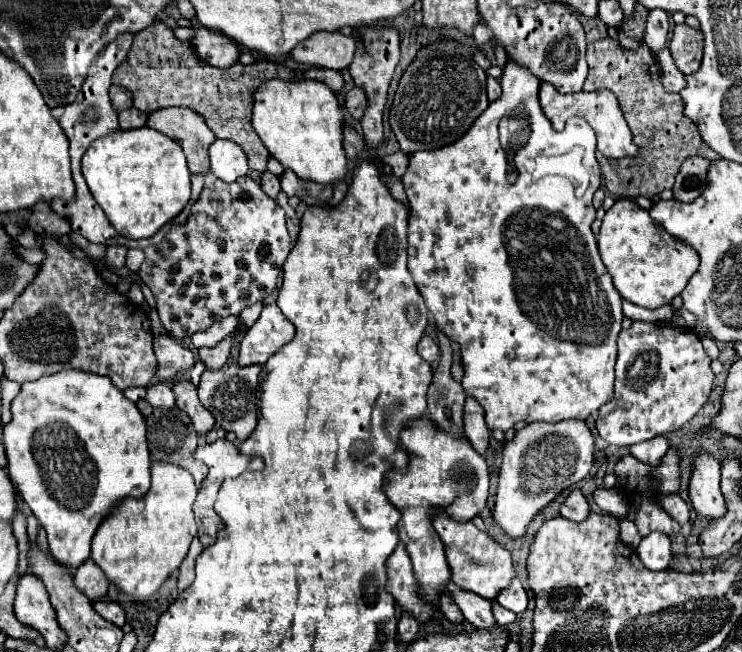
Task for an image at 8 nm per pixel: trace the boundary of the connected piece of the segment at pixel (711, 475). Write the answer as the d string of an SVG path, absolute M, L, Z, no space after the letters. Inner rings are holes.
M712 453L694 455L688 495L692 507L710 519L726 513L726 503L720 491L720 461Z

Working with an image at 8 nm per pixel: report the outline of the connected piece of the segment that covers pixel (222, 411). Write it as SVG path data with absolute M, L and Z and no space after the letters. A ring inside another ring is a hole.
M242 335L238 337L228 361L224 367L220 369L206 369L200 377L200 385L198 385L198 397L202 401L202 405L212 411L216 425L220 425L226 431L236 433L238 441L246 441L250 437L250 433L256 427L256 419L258 419L258 407L256 407L256 389L258 389L258 375L262 371L260 365L250 365L250 367L240 367L238 365L238 343L240 343Z

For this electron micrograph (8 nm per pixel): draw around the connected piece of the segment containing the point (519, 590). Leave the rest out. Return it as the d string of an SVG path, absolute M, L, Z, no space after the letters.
M512 579L512 583L508 585L508 589L500 591L500 595L496 597L496 601L502 607L514 611L514 613L522 613L526 609L526 605L528 605L528 595L526 595L520 579Z

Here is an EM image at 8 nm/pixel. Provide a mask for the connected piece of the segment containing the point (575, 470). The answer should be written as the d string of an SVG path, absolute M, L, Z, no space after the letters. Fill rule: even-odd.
M568 419L560 423L530 423L524 429L516 431L512 441L504 443L502 451L502 467L498 475L498 491L496 491L496 503L492 509L492 519L496 525L512 539L522 539L526 535L526 529L530 521L560 495L570 485L582 481L588 477L590 467L594 463L594 437L588 425L580 419Z

